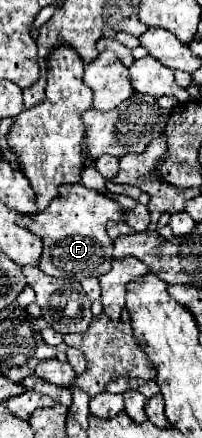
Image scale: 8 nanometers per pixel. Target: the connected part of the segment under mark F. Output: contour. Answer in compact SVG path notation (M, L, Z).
M63 185L61 195L49 203L47 211L19 219L19 225L43 239L43 257L39 269L53 277L101 277L111 269L113 239L105 233L109 221L123 221L123 209L115 199L83 185Z

